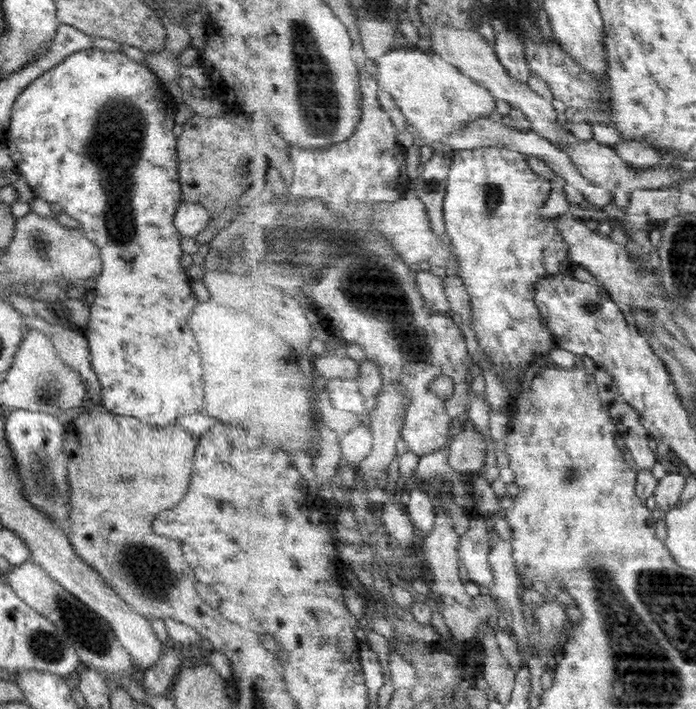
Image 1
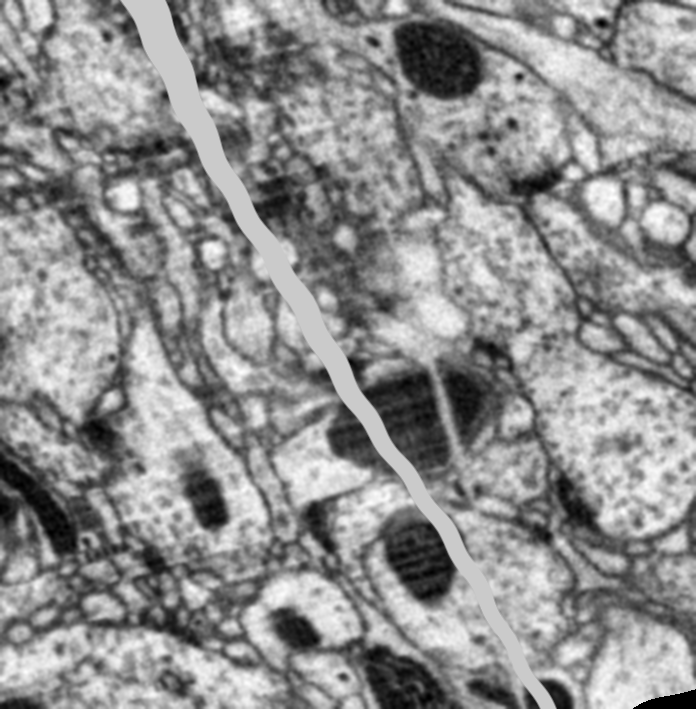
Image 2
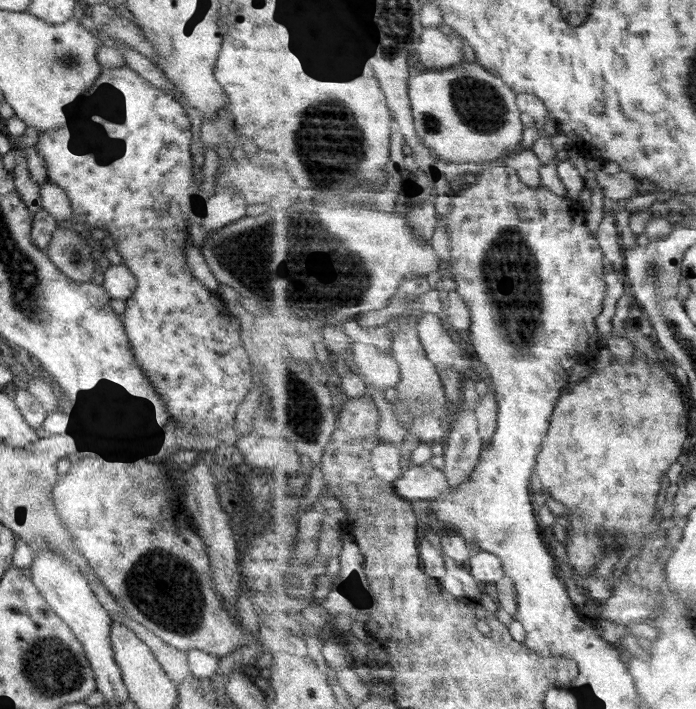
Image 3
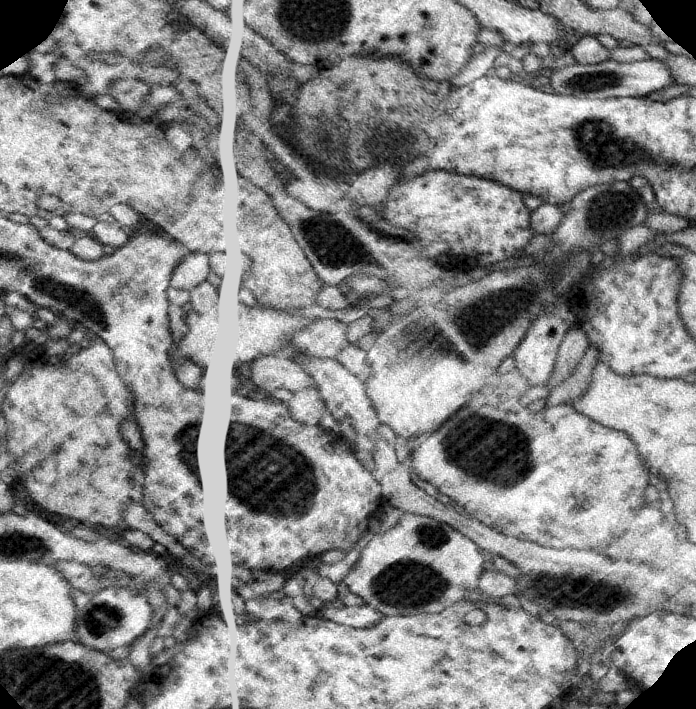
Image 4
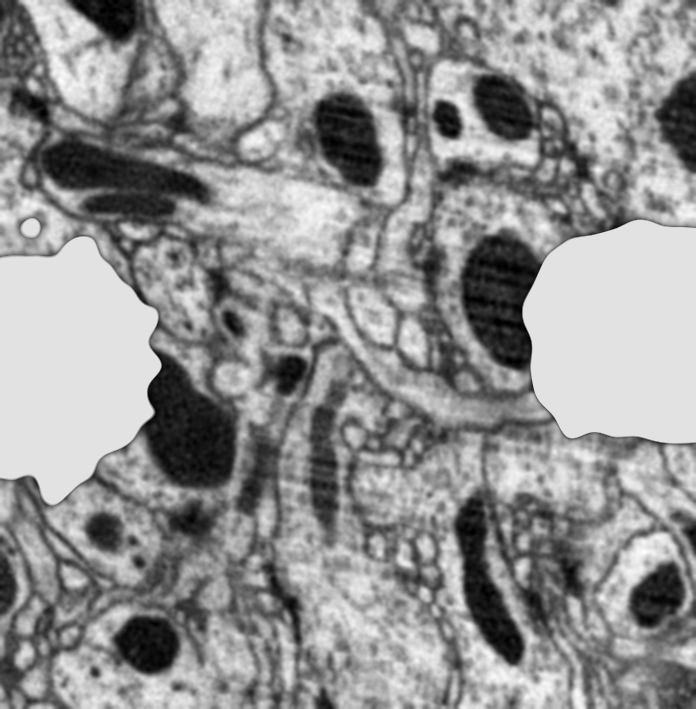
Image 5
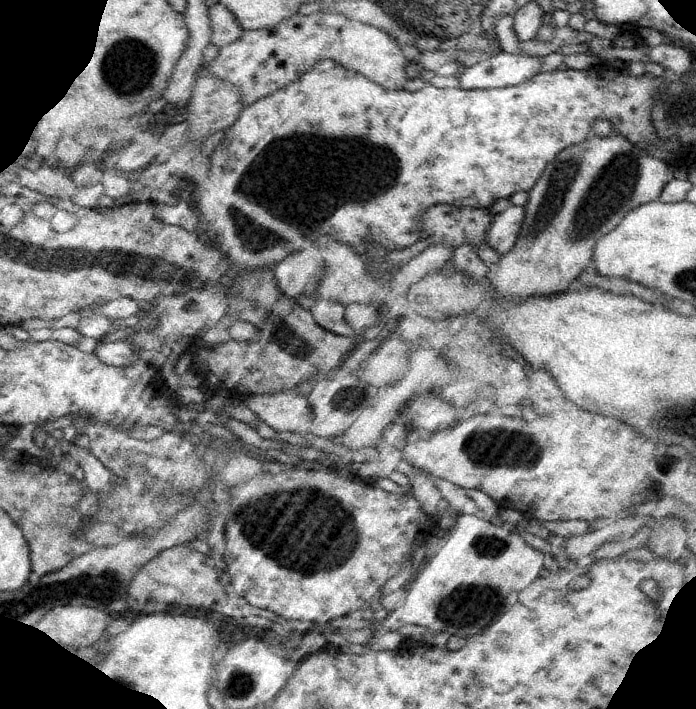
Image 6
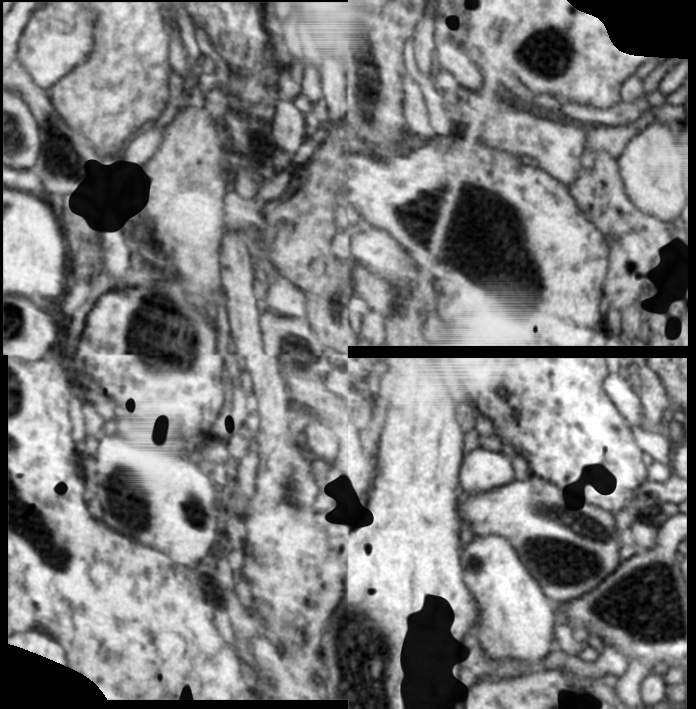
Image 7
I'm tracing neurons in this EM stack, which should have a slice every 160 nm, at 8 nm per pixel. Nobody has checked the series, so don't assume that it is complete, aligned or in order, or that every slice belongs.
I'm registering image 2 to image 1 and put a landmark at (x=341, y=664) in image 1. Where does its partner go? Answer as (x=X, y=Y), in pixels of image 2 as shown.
(x=225, y=36)

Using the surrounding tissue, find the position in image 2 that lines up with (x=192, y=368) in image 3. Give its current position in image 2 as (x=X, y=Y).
(x=495, y=279)

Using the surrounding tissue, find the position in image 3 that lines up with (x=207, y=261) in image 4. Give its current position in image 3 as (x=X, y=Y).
(x=400, y=473)

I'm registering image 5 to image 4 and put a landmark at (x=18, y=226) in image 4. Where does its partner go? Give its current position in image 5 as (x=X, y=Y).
(x=453, y=621)

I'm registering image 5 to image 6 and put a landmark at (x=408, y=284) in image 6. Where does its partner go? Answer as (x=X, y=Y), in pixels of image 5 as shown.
(x=240, y=300)

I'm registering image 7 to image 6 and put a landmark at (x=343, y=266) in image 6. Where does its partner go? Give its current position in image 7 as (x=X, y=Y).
(x=417, y=305)

